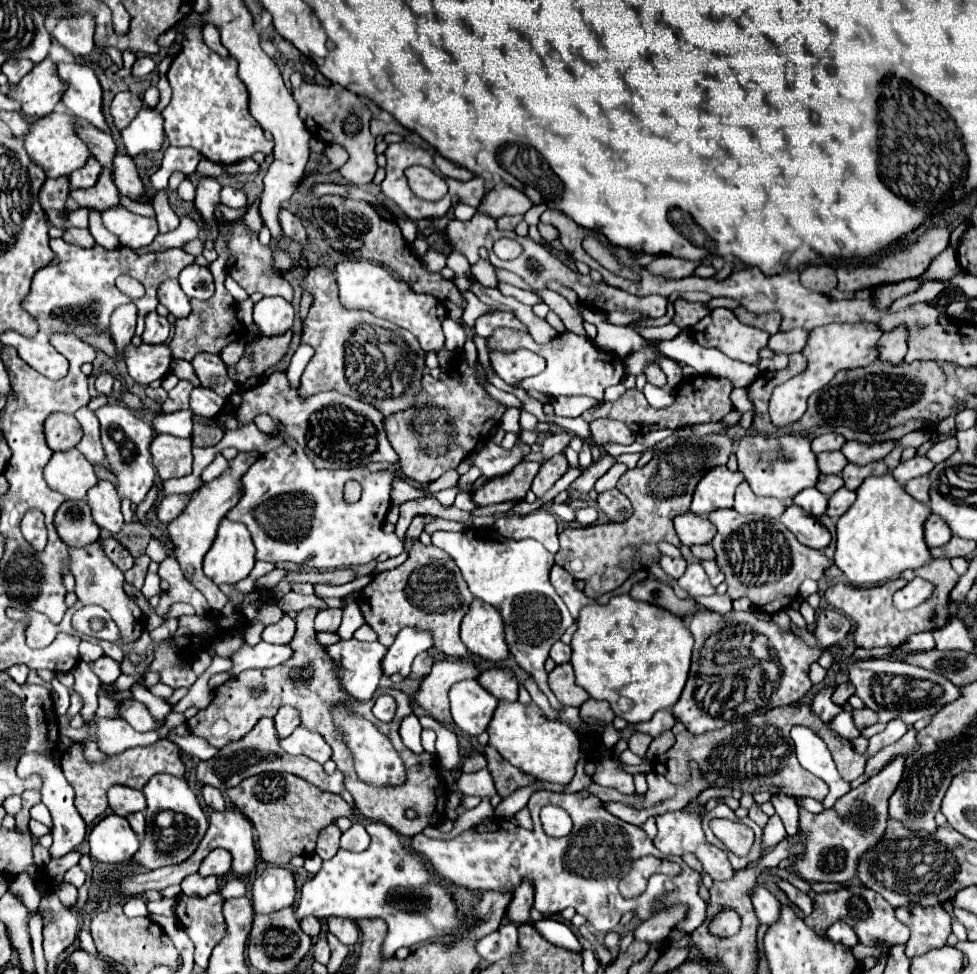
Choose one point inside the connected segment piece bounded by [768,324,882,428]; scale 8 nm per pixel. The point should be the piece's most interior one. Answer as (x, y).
(834, 347)

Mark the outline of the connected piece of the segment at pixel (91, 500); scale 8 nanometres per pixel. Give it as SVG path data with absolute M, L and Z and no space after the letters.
M100 480L94 488L88 490L86 502L92 510L92 518L98 528L108 530L112 534L120 532L124 522L122 522L122 512L120 512L120 498L112 482Z

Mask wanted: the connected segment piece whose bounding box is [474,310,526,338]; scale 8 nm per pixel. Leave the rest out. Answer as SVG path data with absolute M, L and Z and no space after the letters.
M494 310L494 312L486 312L482 316L478 316L476 324L474 324L474 330L478 336L486 338L492 334L494 328L498 326L508 326L508 328L518 328L518 330L526 330L524 324L520 324L516 320L514 314L508 314L508 312L500 312L500 310Z

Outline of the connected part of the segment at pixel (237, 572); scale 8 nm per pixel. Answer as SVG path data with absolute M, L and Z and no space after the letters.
M222 520L216 540L204 556L204 572L214 584L236 584L254 568L254 544L244 524Z

